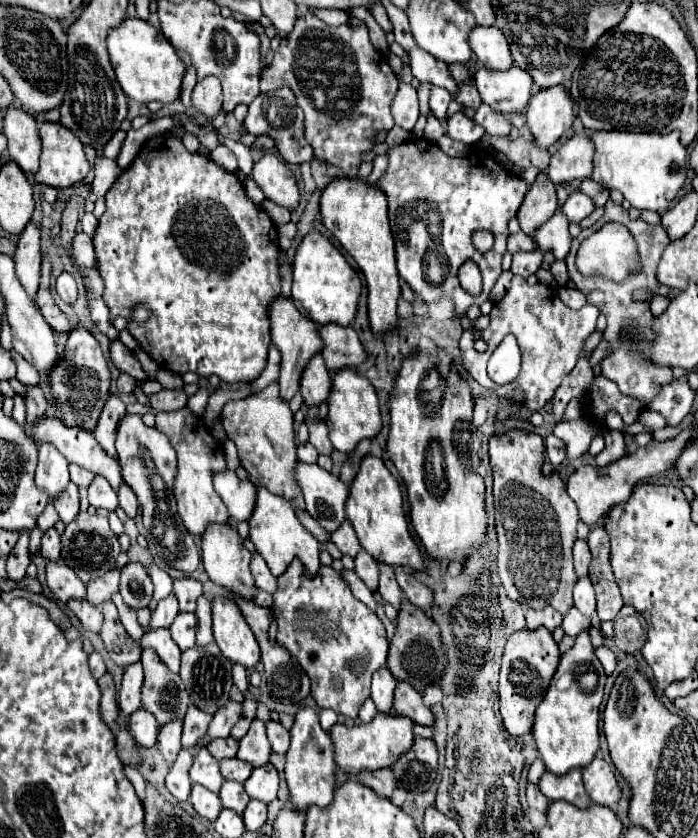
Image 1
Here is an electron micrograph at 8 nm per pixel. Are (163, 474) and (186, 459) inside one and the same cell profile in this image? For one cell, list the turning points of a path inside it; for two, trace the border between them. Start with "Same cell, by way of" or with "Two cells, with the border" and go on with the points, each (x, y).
Two cells, with the border (159, 430), (166, 435), (166, 438), (169, 438), (173, 449), (176, 451), (177, 468), (174, 474), (173, 493), (178, 511)

